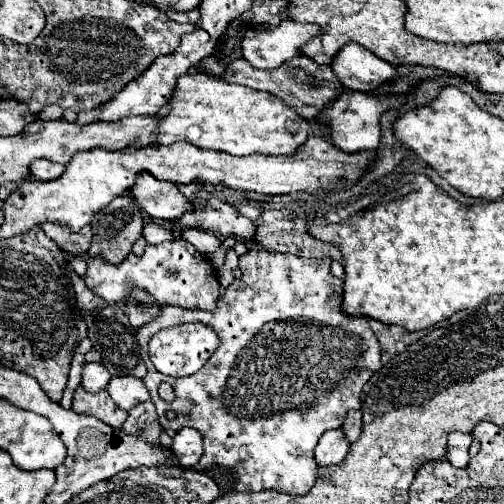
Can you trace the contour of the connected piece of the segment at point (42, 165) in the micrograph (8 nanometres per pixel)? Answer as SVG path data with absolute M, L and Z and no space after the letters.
M34 160L28 170L30 170L30 176L34 176L36 180L56 180L64 172L64 166L52 164L48 160Z

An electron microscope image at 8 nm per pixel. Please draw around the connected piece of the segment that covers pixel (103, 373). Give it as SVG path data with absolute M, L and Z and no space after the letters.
M92 362L92 364L84 364L82 368L82 386L88 390L88 392L96 392L96 390L102 390L108 386L110 382L110 372L104 368L104 364L98 364L98 362Z

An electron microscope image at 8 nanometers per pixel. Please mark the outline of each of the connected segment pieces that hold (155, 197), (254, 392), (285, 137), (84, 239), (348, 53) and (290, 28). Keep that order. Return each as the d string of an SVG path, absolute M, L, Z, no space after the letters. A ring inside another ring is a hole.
M142 172L128 192L152 218L176 220L192 210L192 204L180 194L174 184L164 184L148 172Z
M248 250L246 254L240 256L242 276L226 288L226 292L224 292L224 296L220 296L220 302L218 302L214 312L204 312L204 310L196 310L196 308L180 308L180 306L162 306L160 316L156 320L152 320L152 324L146 324L144 328L140 328L136 332L136 338L138 338L138 344L140 344L140 356L142 356L142 360L146 362L146 368L148 368L148 374L144 376L144 384L150 390L150 396L152 396L152 402L154 402L154 406L158 410L162 428L180 430L182 426L192 426L192 428L196 428L202 434L202 438L204 438L204 454L200 458L200 468L212 468L212 472L226 472L226 476L234 474L234 478L236 478L236 480L222 480L222 482L218 482L218 486L224 492L232 492L232 490L234 492L262 492L262 490L276 488L276 490L286 492L286 494L304 496L314 486L314 480L318 476L318 472L316 472L318 464L314 460L316 442L320 440L320 436L326 430L340 428L340 422L344 420L348 410L358 410L362 406L362 402L360 402L362 386L370 380L372 372L376 372L376 366L382 366L380 364L380 344L378 344L376 334L372 332L368 320L366 318L352 318L352 316L346 316L342 312L342 280L330 274L330 262L332 260L304 260L300 256L278 254L278 252L268 252L268 250ZM184 322L204 322L204 324L210 324L214 328L214 332L218 334L218 338L220 338L220 348L212 354L208 364L204 364L204 368L200 368L196 374L192 374L188 378L164 376L164 374L160 374L154 368L154 364L148 358L148 340L156 332L160 332L164 328L170 328L170 326L176 326L176 324L184 324ZM162 382L172 384L172 388L176 392L176 400L174 402L164 402L158 396L158 386ZM170 410L176 412L176 418L172 418L172 420L166 416L166 412L170 412Z
M184 74L170 98L170 114L160 118L160 136L154 144L188 140L198 148L222 150L232 156L294 154L306 142L310 122L270 92L228 84L206 74Z
M44 224L42 230L68 254L74 256L86 256L88 244L92 240L92 226L86 224L80 232L70 230L68 226L62 224Z
M348 44L338 52L332 62L332 70L340 76L340 82L348 90L374 92L376 88L390 84L398 78L392 64L376 58L364 46Z
M284 20L280 26L260 24L258 30L252 26L240 44L242 58L260 70L278 68L284 60L298 56L300 44L306 44L316 32L316 24L298 24L294 20Z

